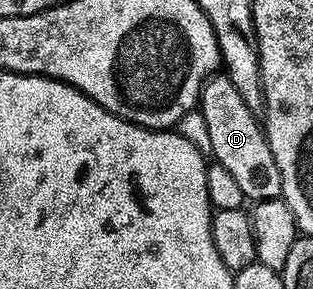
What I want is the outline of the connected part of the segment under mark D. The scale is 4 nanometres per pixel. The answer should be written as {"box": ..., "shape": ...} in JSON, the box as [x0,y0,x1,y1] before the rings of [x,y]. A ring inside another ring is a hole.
{"box":[197,73,282,203],"shape":[[[215,73],[207,79],[198,98],[197,110],[204,115],[205,124],[208,125],[209,140],[212,141],[210,155],[213,162],[228,169],[229,175],[240,184],[240,193],[244,193],[247,200],[254,203],[279,198],[282,193],[282,178],[276,165],[276,157],[272,157],[272,149],[266,140],[263,124],[256,112],[248,109],[248,105],[244,105],[244,97],[240,97],[236,85],[232,85],[232,81],[225,73]]]}

